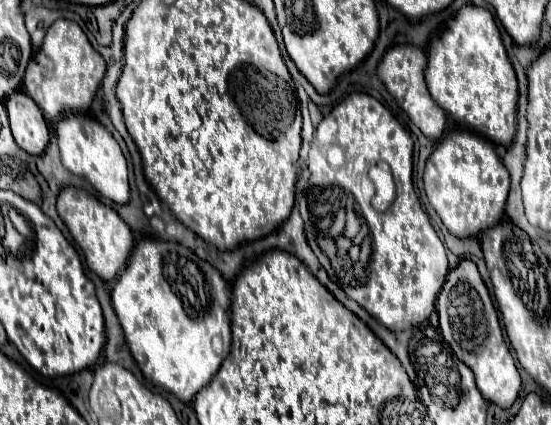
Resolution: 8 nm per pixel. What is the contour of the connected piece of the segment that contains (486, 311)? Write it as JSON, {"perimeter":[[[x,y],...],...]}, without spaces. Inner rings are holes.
{"perimeter":[[[462,260],[446,278],[442,292],[438,296],[438,314],[440,314],[440,334],[452,352],[474,372],[478,390],[488,402],[494,402],[502,408],[510,408],[518,400],[522,388],[520,374],[514,364],[514,358],[504,342],[502,328],[498,322],[498,312],[492,304],[490,292],[482,282],[482,276],[474,262]]]}

